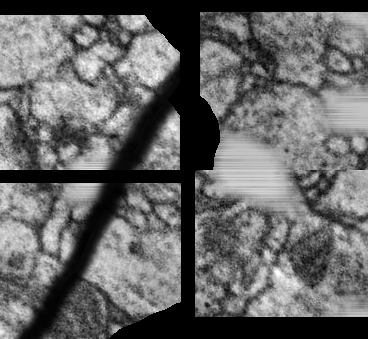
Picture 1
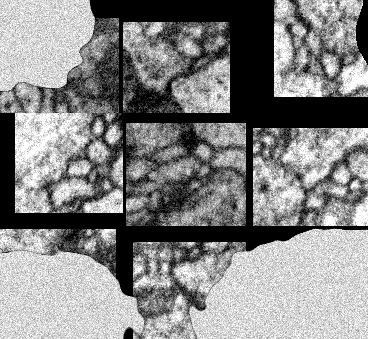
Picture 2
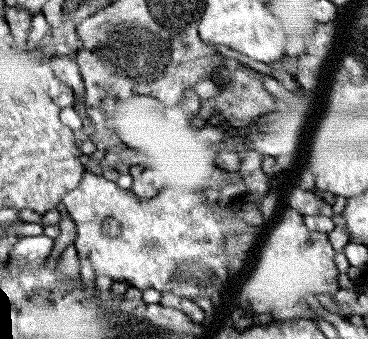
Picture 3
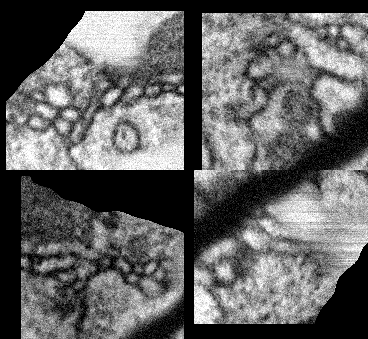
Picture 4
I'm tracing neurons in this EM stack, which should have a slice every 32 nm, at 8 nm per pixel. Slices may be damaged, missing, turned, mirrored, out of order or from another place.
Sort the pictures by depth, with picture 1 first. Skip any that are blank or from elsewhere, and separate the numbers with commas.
1, 2, 3, 4

